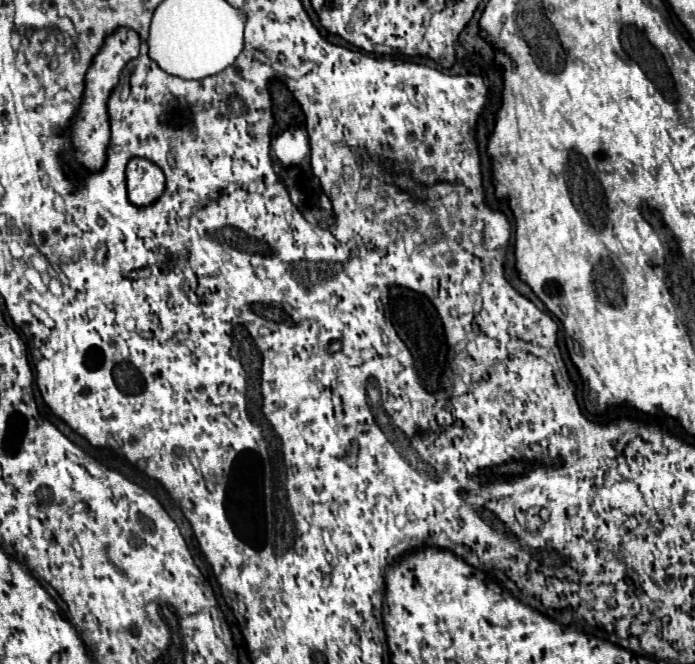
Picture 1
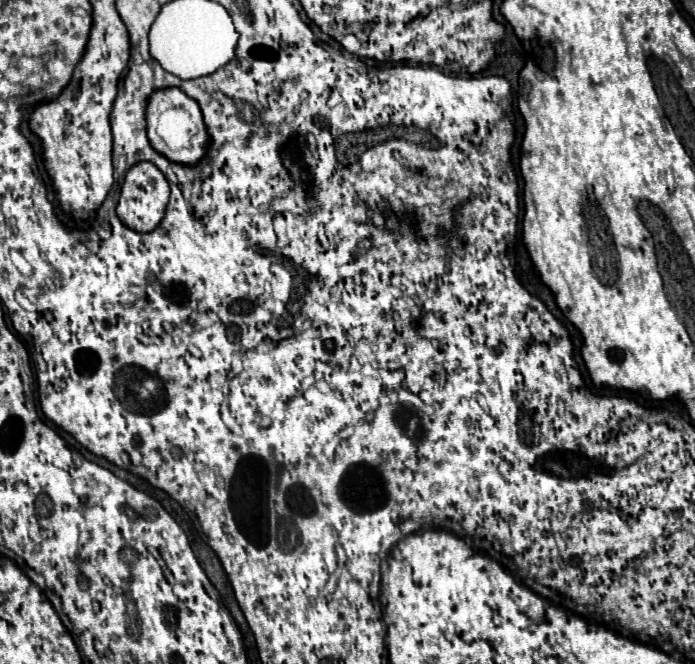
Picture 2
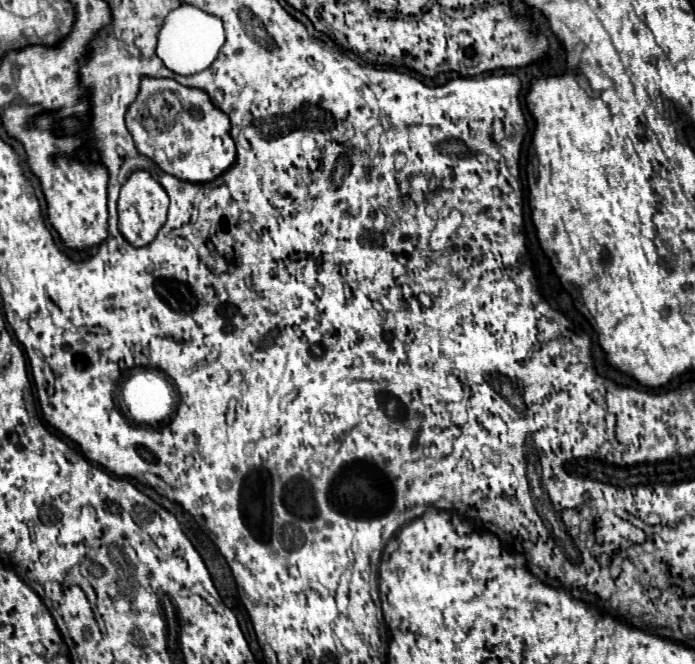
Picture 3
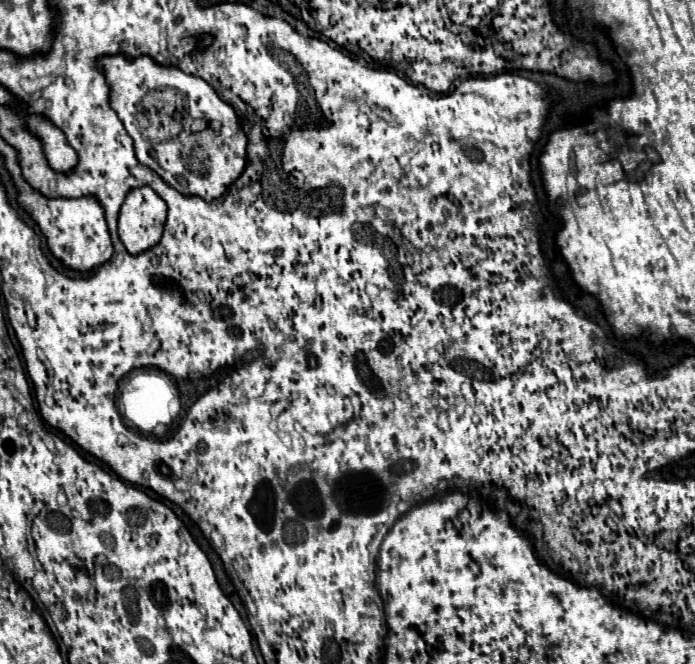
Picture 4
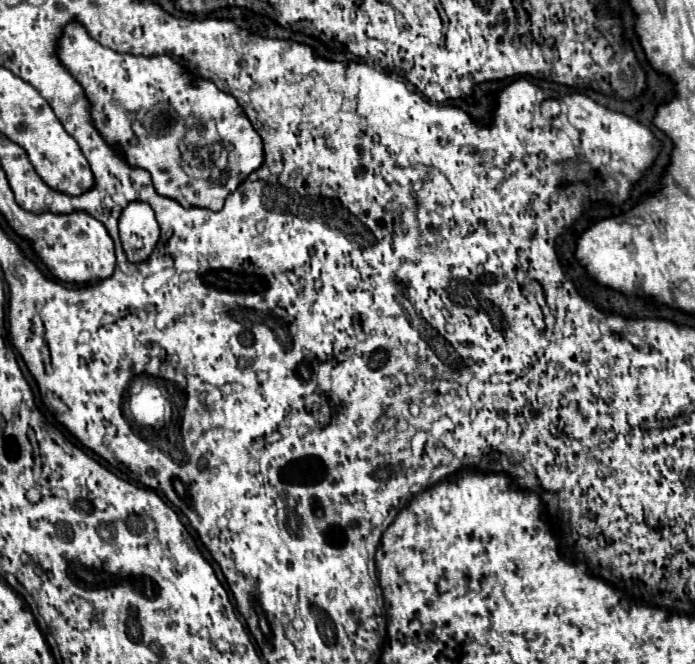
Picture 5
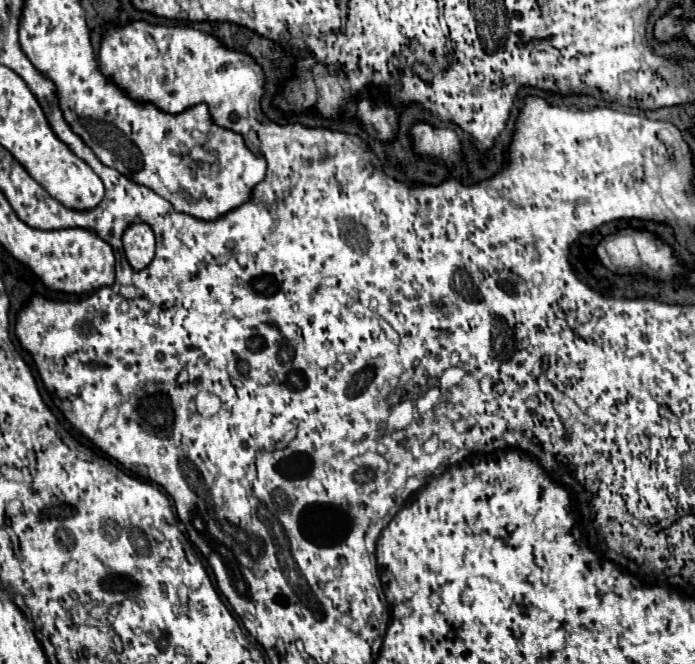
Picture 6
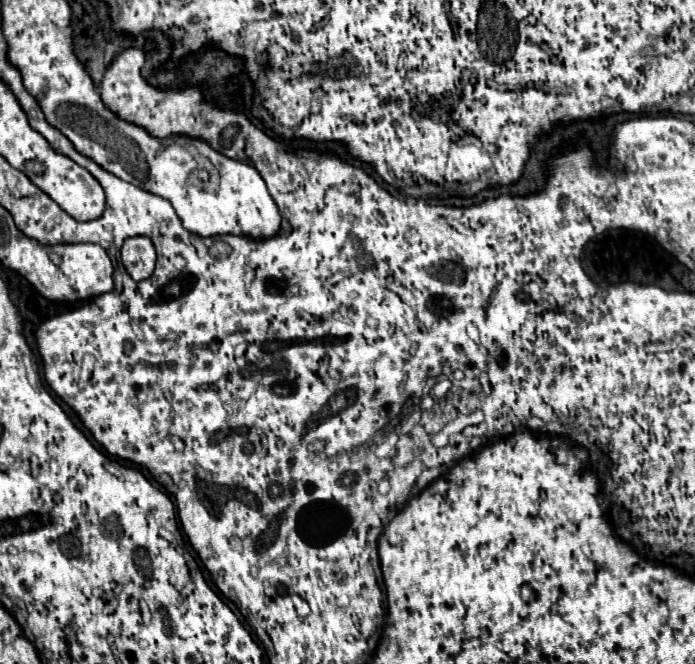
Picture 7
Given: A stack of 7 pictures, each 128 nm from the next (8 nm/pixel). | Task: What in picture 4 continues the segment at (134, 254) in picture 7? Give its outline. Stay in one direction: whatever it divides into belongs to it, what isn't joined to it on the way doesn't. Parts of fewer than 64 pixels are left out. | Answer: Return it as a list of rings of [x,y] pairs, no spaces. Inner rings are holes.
[[[148,186],[132,188],[120,208],[118,236],[130,254],[140,254],[160,242],[164,222],[164,200]]]

